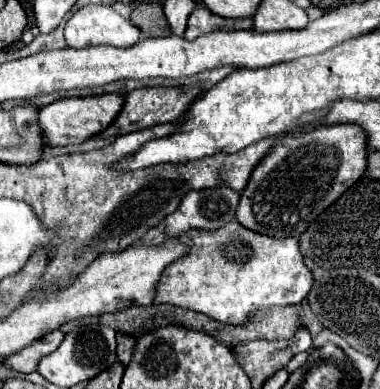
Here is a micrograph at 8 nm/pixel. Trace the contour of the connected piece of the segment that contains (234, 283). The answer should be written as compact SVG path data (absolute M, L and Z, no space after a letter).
M232 220L218 230L188 230L180 234L180 240L190 246L190 252L162 272L156 304L190 308L238 326L246 324L256 310L304 302L314 284L314 276L298 250L298 238L262 236Z

